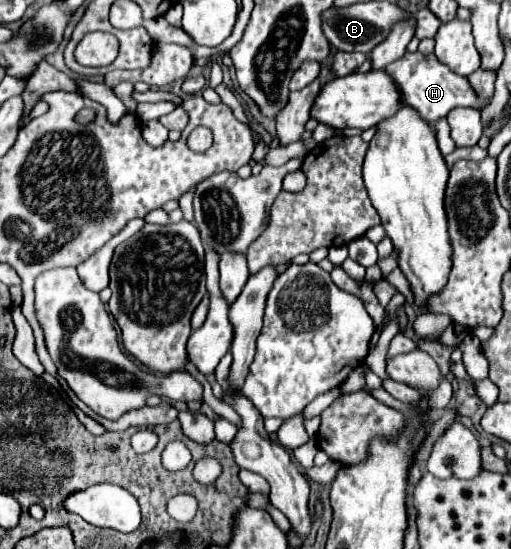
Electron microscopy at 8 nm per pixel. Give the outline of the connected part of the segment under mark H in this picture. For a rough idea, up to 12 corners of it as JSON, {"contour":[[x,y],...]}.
{"contour":[[406,53],[386,73],[428,123],[486,103],[436,55]]}

